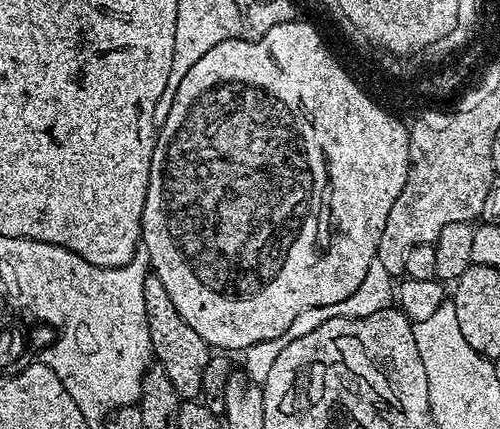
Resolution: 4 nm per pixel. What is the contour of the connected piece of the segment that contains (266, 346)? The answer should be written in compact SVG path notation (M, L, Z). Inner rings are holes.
M378 261L373 262L368 268L368 276L364 276L364 284L360 284L360 288L356 288L356 292L352 292L352 296L348 296L348 300L340 300L340 304L331 306L308 308L304 312L300 312L300 316L296 316L296 320L292 320L292 324L288 324L288 328L284 332L280 332L280 336L276 336L272 340L264 340L260 344L252 344L248 351L249 373L255 376L265 376L268 372L272 372L272 364L276 364L276 356L280 356L280 352L284 352L284 348L288 348L288 344L292 344L292 340L300 340L300 336L308 336L308 332L312 332L312 328L320 328L320 324L324 324L324 320L372 316L372 312L391 309L395 298L395 279L386 271L384 264L380 264Z

